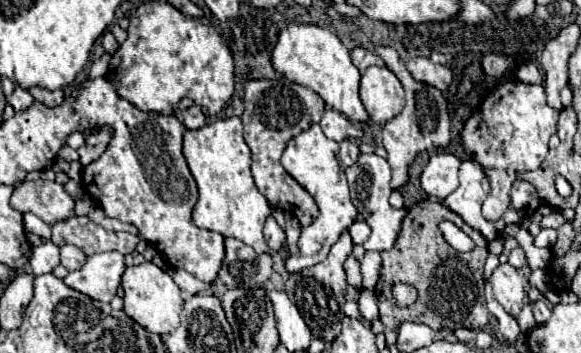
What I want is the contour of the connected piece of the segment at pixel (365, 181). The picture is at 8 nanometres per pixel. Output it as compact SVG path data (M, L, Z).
M359 155L359 161L347 169L347 181L349 181L349 191L351 191L351 201L359 213L369 213L365 223L371 227L371 237L363 243L365 249L373 251L385 251L391 249L399 231L401 231L401 221L405 215L399 215L397 209L389 205L389 195L391 195L391 169L389 163L379 157L379 155Z

